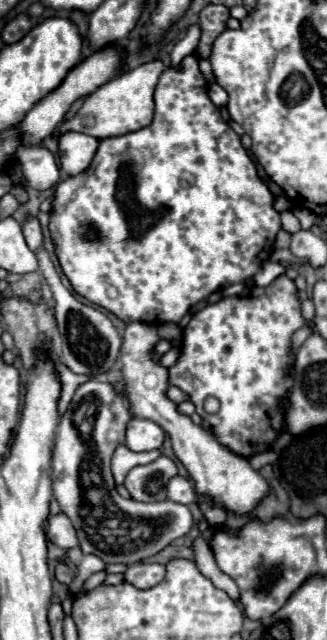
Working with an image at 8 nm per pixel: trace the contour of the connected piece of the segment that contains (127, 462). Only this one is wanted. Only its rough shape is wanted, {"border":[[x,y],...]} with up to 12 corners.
{"border":[[118,446],[112,456],[112,474],[122,484],[126,474],[140,464],[150,464],[158,450],[132,452]]}

